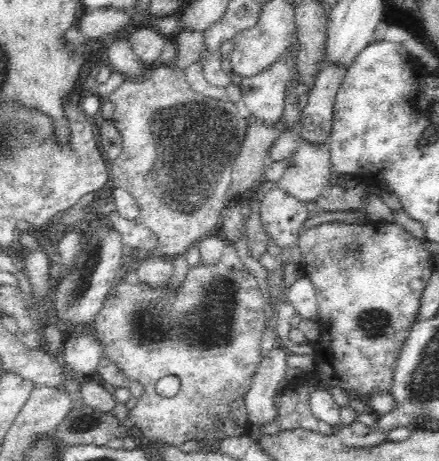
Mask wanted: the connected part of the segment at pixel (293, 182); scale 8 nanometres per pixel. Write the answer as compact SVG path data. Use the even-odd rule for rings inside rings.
M304 141L289 158L277 187L302 202L316 202L326 184L339 180L332 168L328 142L315 145Z

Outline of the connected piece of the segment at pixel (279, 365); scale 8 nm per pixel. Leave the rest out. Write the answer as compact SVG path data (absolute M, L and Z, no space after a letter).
M277 336L274 348L270 350L268 356L264 355L262 358L245 396L248 421L250 424L257 425L258 428L274 422L278 416L275 398L280 381L284 378L285 370L288 367L286 360L286 348L280 337Z

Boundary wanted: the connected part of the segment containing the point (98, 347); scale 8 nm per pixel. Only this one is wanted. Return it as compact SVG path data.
M95 336L68 339L60 351L59 361L79 377L92 376L104 358L103 346Z

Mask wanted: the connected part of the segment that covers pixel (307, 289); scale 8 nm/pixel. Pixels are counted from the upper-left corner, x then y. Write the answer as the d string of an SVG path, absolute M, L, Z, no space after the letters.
M304 274L287 290L287 300L292 304L301 319L318 322L316 288L312 278Z

